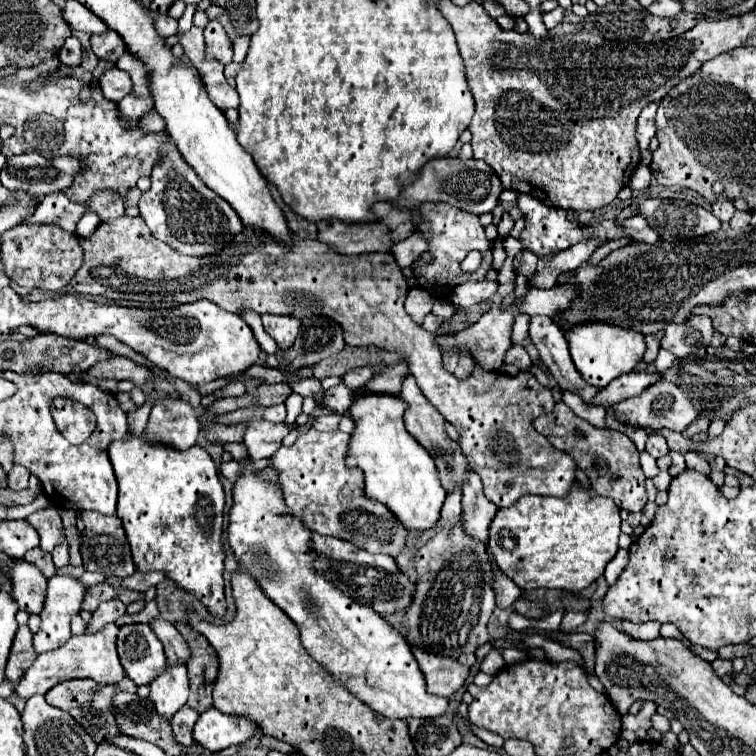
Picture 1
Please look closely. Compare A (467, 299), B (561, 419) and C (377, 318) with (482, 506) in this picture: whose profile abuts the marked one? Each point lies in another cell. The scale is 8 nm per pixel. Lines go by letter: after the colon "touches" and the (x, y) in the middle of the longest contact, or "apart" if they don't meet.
A: apart
B: apart
C: touches (482, 487)

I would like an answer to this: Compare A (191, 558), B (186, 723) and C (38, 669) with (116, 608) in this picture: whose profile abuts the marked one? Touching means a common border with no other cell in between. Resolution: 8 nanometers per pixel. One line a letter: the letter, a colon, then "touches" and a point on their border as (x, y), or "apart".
A: apart
B: apart
C: touches (101, 628)

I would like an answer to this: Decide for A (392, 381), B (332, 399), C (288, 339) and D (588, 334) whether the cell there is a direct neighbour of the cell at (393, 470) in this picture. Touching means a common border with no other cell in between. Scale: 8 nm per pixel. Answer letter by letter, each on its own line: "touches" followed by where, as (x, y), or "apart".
A: touches (378, 393)
B: touches (352, 401)
C: apart
D: apart

